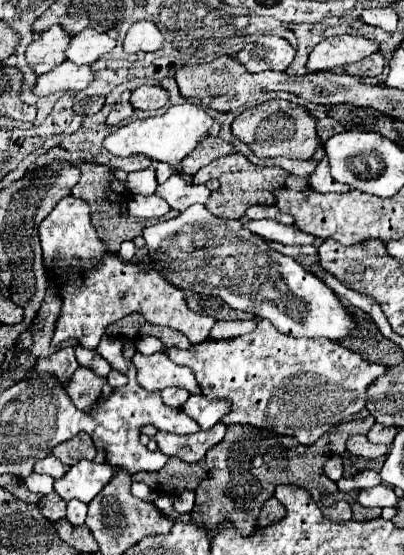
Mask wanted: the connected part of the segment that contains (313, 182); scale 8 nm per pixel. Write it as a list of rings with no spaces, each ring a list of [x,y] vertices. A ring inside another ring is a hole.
[[[326,158],[320,162],[320,166],[316,168],[316,172],[308,176],[308,182],[310,182],[310,186],[312,186],[316,192],[324,192],[324,194],[326,194],[326,192],[348,192],[348,190],[352,190],[350,186],[340,184],[340,182],[336,182],[336,180],[330,176],[330,168],[328,168],[328,160],[326,160]]]

